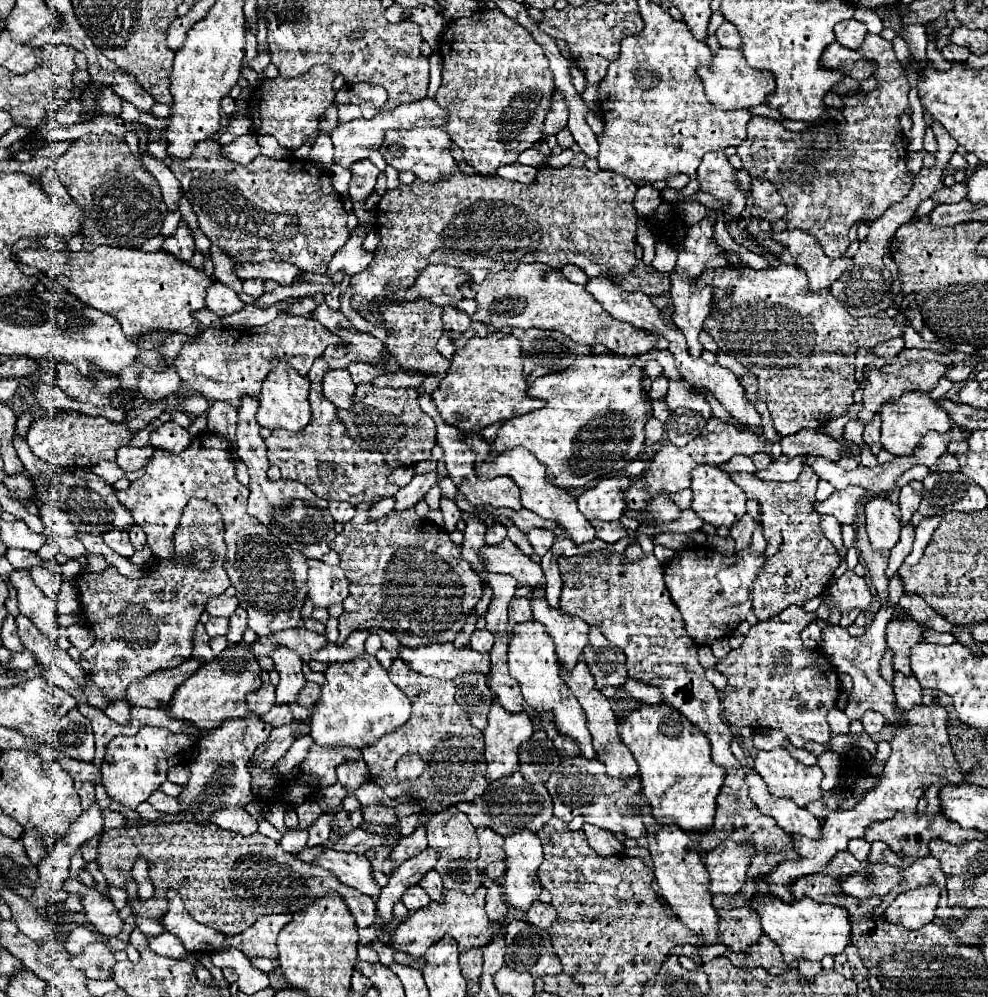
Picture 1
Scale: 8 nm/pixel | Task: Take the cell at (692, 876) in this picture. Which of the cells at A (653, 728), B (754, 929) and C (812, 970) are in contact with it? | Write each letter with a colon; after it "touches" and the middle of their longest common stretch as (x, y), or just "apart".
A: touches (667, 823)
B: touches (718, 925)
C: apart

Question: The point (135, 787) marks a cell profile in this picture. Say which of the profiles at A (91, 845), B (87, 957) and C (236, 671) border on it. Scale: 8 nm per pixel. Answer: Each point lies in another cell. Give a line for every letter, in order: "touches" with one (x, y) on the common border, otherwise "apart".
A: apart
B: apart
C: touches (195, 725)

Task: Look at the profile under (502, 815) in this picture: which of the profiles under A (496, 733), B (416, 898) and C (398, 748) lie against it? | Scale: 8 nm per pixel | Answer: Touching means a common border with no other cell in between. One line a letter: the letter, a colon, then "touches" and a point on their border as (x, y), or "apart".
A: touches (503, 776)
B: apart
C: touches (475, 797)

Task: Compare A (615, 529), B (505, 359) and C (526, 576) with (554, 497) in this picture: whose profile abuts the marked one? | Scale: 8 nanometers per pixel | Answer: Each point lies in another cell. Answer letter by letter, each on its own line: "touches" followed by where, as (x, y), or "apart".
A: touches (594, 529)
B: touches (472, 431)
C: apart

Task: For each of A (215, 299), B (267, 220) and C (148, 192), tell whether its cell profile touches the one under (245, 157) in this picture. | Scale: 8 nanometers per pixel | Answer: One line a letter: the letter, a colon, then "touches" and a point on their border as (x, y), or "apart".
A: apart
B: touches (236, 162)
C: apart

